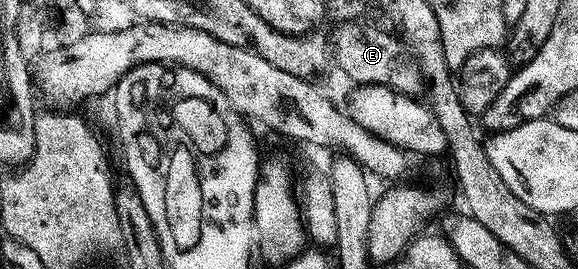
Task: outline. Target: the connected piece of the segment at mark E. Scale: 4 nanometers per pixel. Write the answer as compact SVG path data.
M362 22L345 23L338 28L336 46L334 45L336 64L339 64L341 70L358 86L386 85L387 88L392 88L405 96L423 97L424 88L426 92L426 77L421 61L415 53L411 52L407 43L398 36L396 38L380 28L363 24Z

